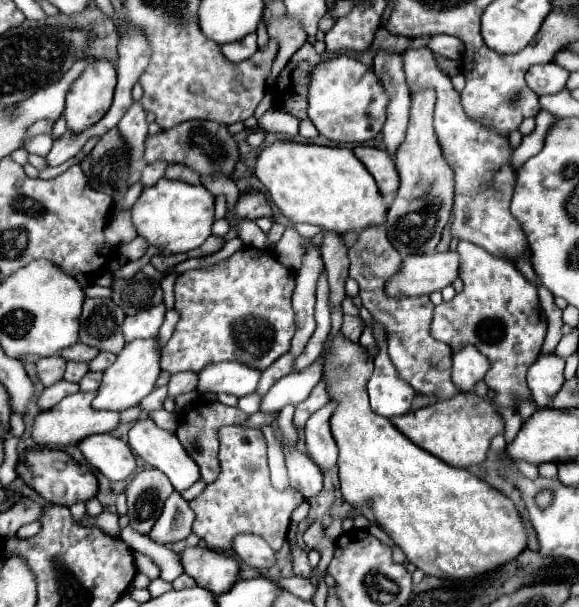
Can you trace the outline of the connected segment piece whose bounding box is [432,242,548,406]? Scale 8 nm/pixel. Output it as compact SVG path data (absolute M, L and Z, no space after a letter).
M460 242L458 244L460 254L460 278L464 280L464 290L456 294L450 302L442 302L434 310L434 322L432 322L432 336L436 340L442 340L446 344L472 344L476 346L484 356L490 358L490 370L486 374L486 384L496 392L494 402L500 406L514 406L516 396L530 398L530 390L526 386L526 372L530 364L540 354L548 320L544 316L544 310L540 308L538 292L536 288L516 270L516 266L508 260L496 258L488 254L486 250L474 246L472 242Z

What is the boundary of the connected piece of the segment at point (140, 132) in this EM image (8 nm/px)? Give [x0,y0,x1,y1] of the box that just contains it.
[118,100,148,162]

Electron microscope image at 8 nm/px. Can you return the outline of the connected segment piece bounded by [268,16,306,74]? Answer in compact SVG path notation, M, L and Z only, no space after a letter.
M282 16L274 22L270 22L268 36L272 40L276 40L276 44L278 44L274 64L272 64L272 74L278 74L278 70L286 66L290 56L306 42L306 34L302 32L302 28L296 20L292 20L290 16Z

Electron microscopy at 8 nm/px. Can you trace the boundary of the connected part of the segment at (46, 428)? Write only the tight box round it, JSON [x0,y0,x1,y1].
[32,392,120,446]

